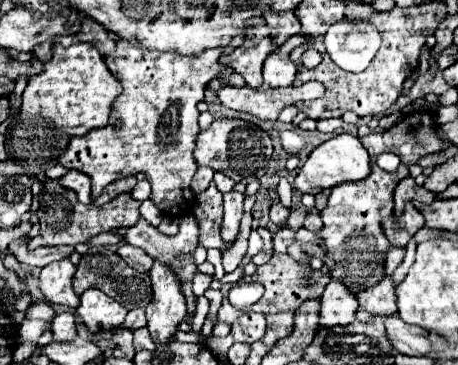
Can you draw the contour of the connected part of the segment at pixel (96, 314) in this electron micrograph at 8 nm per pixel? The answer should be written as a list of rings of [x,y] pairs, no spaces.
[[[88,289],[80,295],[80,305],[76,315],[84,321],[88,331],[100,333],[116,329],[126,319],[126,309],[120,307],[114,299],[100,293],[98,289]]]

